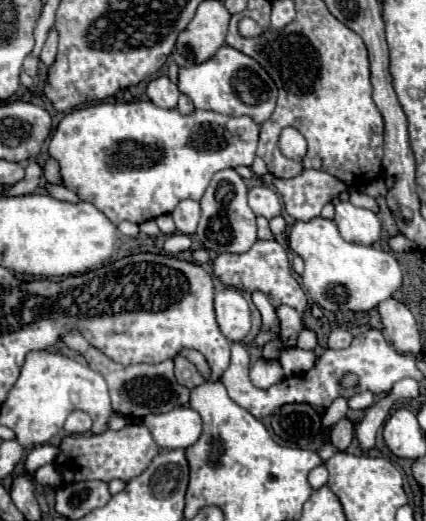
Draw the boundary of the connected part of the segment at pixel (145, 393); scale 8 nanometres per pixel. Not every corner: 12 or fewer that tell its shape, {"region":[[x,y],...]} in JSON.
{"region":[[79,332],[63,342],[109,384],[113,410],[127,418],[189,402],[189,388],[161,364],[115,364]]}

